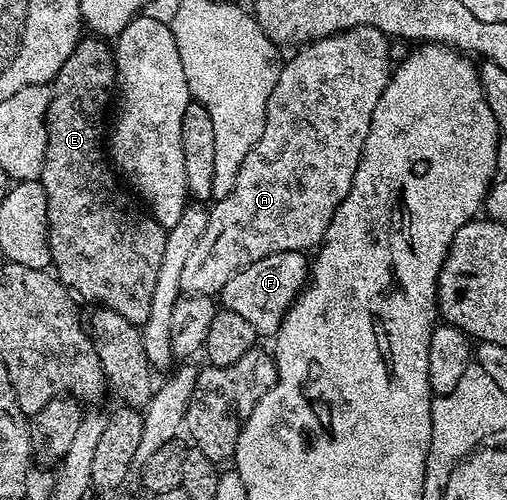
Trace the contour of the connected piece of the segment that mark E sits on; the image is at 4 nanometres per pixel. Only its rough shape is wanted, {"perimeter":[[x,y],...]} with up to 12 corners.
{"perimeter":[[82,37],[51,83],[50,263],[140,328],[167,230],[103,149],[114,47]]}

